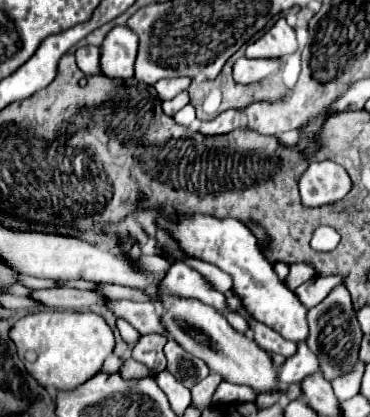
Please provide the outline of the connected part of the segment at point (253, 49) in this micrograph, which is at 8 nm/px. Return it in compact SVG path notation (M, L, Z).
M281 17L263 37L245 47L247 57L287 57L295 53L297 39L295 31L287 25L285 17Z

